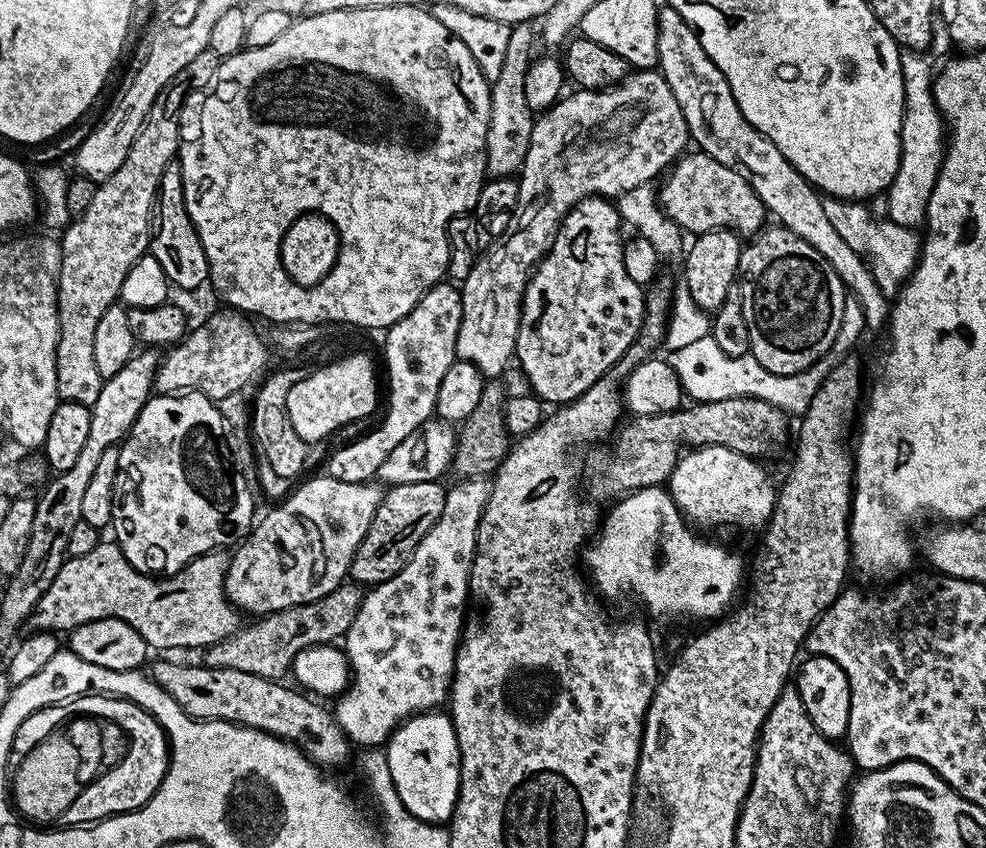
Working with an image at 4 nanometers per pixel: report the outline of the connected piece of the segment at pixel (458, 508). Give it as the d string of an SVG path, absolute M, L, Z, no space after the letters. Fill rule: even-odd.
M484 478L453 484L453 488L446 491L446 502L438 522L430 526L426 538L418 542L414 554L394 578L371 585L365 591L362 606L358 606L358 614L354 614L354 622L350 622L350 630L342 638L350 683L335 701L334 715L345 736L353 745L361 744L361 749L372 750L387 745L392 733L409 716L439 709L443 705L440 703L449 699L452 674L456 671L456 649L465 627L464 603L470 600L468 575L472 569L472 556L476 553L478 522L488 501L490 487Z

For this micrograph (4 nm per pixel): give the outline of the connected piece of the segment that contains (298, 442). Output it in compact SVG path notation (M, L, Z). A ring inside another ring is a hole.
M280 368L273 376L263 377L264 385L260 389L255 389L252 402L252 438L259 455L268 463L268 468L280 480L292 480L304 468L304 463L308 460L310 446L302 438L298 438L294 426L290 426L290 418L286 410L286 394L302 378L306 378L309 369L305 368Z

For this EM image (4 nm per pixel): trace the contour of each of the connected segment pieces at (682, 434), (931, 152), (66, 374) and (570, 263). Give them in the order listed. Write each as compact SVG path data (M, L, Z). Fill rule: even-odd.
M753 396L693 403L688 407L692 408L684 406L674 412L660 412L657 416L633 415L628 418L632 420L625 419L614 433L612 449L593 466L589 476L587 473L587 480L589 478L600 493L613 496L635 492L637 488L655 488L671 476L672 467L685 446L717 444L756 458L761 455L759 452L782 443L788 432L789 417L785 412Z
M905 51L900 58L902 62L904 112L902 130L900 131L900 164L895 178L889 184L886 193L888 200L888 217L896 225L907 228L921 227L927 221L930 194L936 185L943 164L944 119L936 104L934 93L935 66L928 54Z
M209 50L198 54L184 69L174 74L172 83L167 84L162 94L158 94L148 119L144 121L144 125L140 127L140 133L134 138L134 146L130 154L126 154L126 162L122 162L122 166L118 166L118 170L110 174L110 178L97 183L96 193L91 199L90 206L86 207L82 215L75 217L59 237L62 262L60 277L56 283L56 305L60 311L60 341L56 351L56 373L61 401L78 402L82 406L91 408L98 399L98 393L101 392L105 381L102 374L98 374L98 365L94 362L94 334L98 330L98 322L102 314L106 314L106 310L121 299L123 279L126 278L132 264L149 251L154 205L156 194L160 190L162 174L166 166L177 159L182 148L180 107L188 96L188 88L205 87L204 89L207 89L216 79L221 59L219 54Z
M602 196L582 198L577 204L573 204L572 209L564 215L563 220L560 221L560 228L552 237L552 243L544 254L544 259L536 265L528 277L528 285L524 288L524 301L520 307L520 325L518 326L514 360L517 365L520 363L520 368L524 371L525 378L528 379L529 386L527 385L527 387L539 396L545 405L563 406L569 404L571 400L578 399L583 392L590 390L590 386L594 386L594 382L605 379L609 375L610 369L624 357L624 351L632 344L637 343L640 328L644 324L646 292L642 285L634 282L634 278L630 278L630 274L626 274L626 266L624 265L625 241L620 240L620 228L622 229L620 209L611 199Z

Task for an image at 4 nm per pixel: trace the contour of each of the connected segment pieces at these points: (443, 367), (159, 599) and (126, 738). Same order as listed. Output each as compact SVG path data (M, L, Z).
M452 282L435 284L420 301L391 328L384 340L384 360L388 363L388 413L373 432L361 440L340 448L328 460L327 475L342 482L362 484L371 481L387 455L404 438L410 437L427 420L433 419L438 386L446 378L446 370L458 359L456 335L462 322L461 289Z
M101 542L90 550L90 554L68 556L64 564L54 574L54 582L46 589L46 594L38 602L30 617L33 629L53 634L68 634L84 623L96 619L116 618L129 623L142 636L149 649L156 648L197 648L203 650L211 644L230 638L241 627L241 613L228 601L224 592L224 579L228 573L229 557L223 551L207 552L194 558L181 572L173 576L157 578L147 572L140 572L122 554L119 544Z
M85 694L75 697L71 702L52 704L49 708L36 708L16 728L10 739L8 750L8 768L18 766L18 762L26 762L34 750L40 750L44 740L52 738L52 724L68 718L70 722L88 722L119 750L118 767L106 776L94 776L88 780L80 780L76 784L74 794L70 794L70 802L60 810L60 826L84 826L89 822L107 820L110 816L118 816L121 812L132 812L153 796L158 786L164 781L170 763L170 737L164 728L142 706L132 700L119 696L103 694Z

